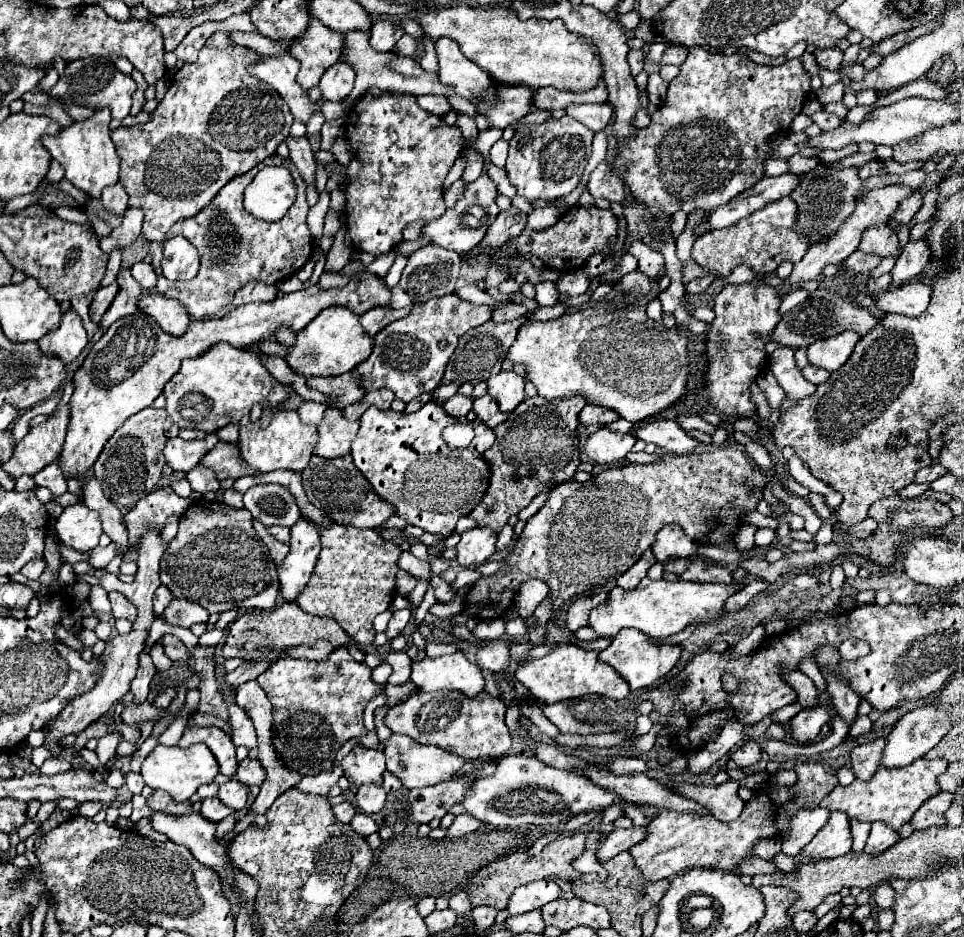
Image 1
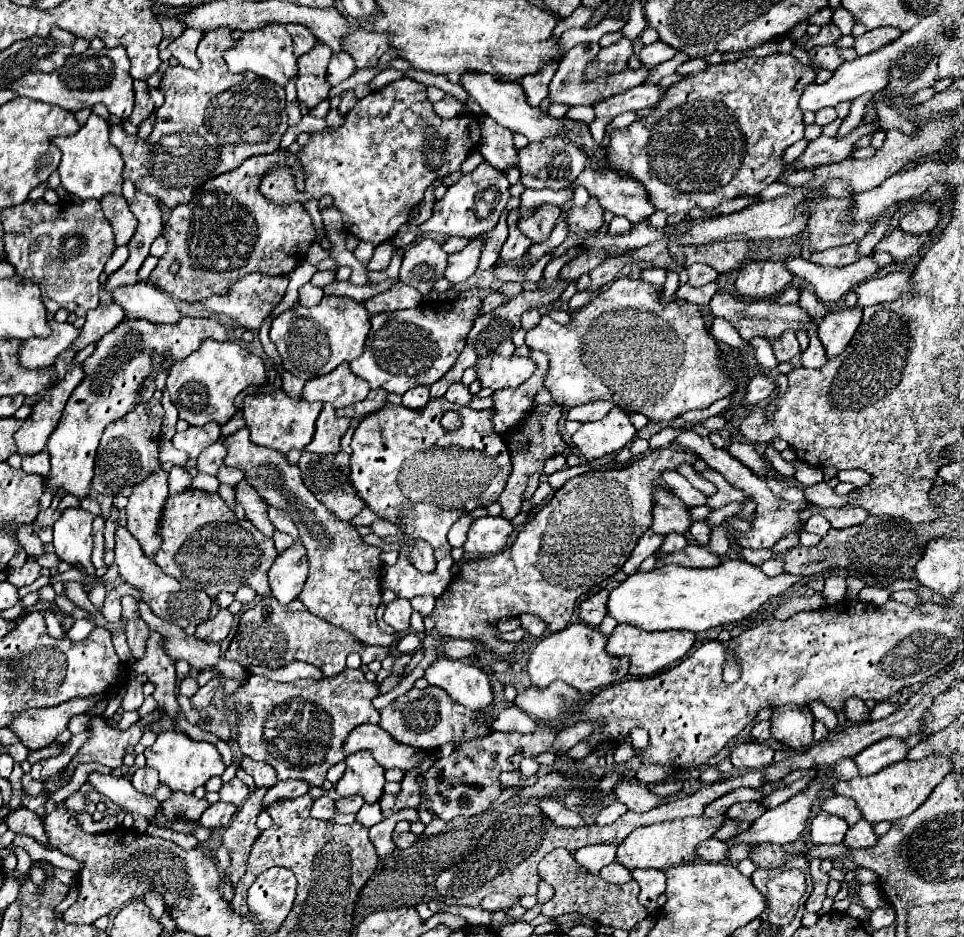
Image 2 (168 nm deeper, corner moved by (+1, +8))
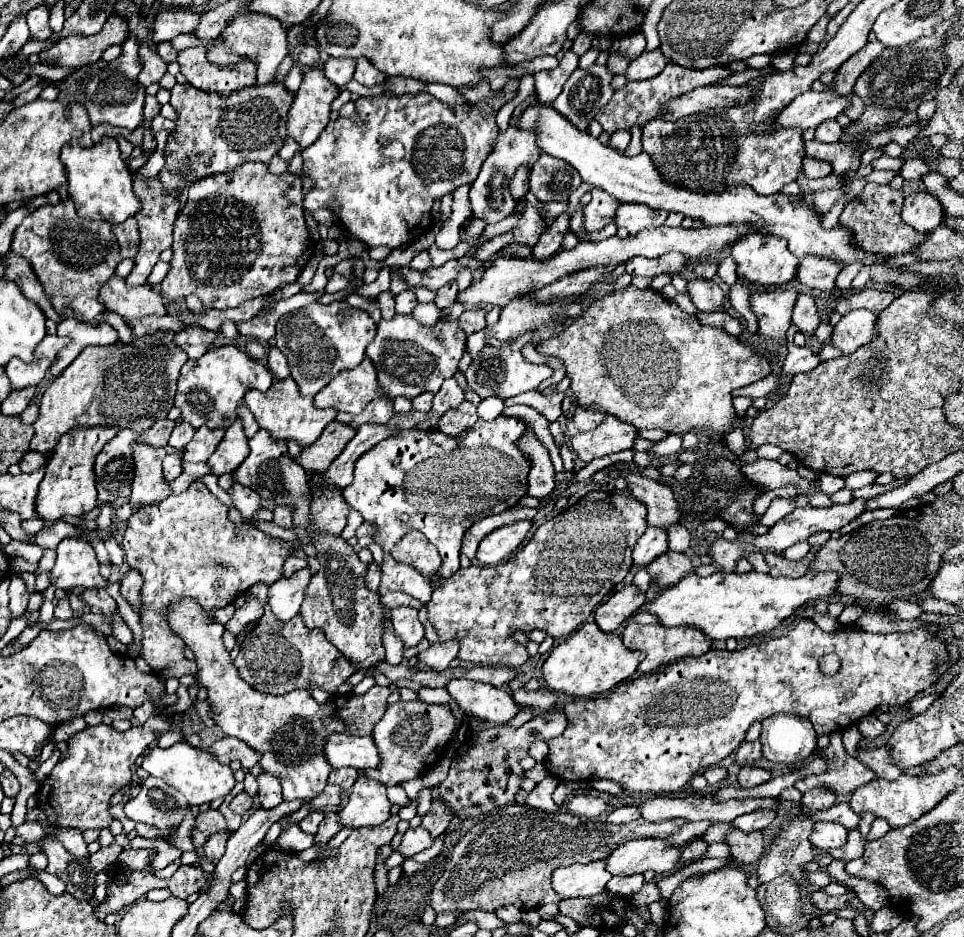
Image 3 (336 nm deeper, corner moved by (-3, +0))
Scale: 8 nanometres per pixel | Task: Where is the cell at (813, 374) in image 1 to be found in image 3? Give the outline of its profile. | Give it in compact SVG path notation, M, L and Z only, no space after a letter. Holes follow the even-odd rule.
M799 294L799 300L795 302L795 308L793 308L793 324L803 334L813 334L815 332L815 328L819 326L819 316L817 316L813 296Z

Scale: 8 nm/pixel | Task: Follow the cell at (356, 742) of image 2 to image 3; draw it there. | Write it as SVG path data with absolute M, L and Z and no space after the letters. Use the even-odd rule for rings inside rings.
M331 734L327 736L327 744L323 746L323 754L331 768L351 766L357 770L375 768L379 764L377 748L371 736L347 736L347 734Z

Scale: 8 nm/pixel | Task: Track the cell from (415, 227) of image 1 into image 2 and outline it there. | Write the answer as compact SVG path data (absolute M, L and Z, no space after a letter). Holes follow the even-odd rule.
M435 180L433 184L431 184L425 191L424 193L424 199L423 201L416 207L417 209L413 211L410 215L410 218L413 221L413 224L420 225L423 222L427 221L431 215L432 215L432 210L433 210L433 202L435 202L435 197L433 195L433 191L436 187L441 184L441 180ZM415 212L420 212L419 215L417 215Z

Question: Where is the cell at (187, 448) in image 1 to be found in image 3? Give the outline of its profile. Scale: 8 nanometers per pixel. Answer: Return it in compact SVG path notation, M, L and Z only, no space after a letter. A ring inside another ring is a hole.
M199 428L193 440L185 446L185 462L207 462L209 456L219 446L219 442L223 440L223 436L225 436L225 430Z

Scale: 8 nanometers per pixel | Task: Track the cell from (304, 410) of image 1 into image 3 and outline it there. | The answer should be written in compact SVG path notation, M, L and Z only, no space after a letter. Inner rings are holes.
M267 346L267 366L275 374L275 378L279 378L279 380L289 376L287 360L285 360L283 352L279 348L275 348L275 346Z

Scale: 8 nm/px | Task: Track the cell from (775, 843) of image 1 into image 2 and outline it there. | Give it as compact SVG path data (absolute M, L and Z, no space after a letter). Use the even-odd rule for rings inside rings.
M725 820L725 824L715 832L715 838L719 838L721 842L729 842L729 840L733 840L735 836L743 834L747 828L749 828L749 824L733 822L733 820Z

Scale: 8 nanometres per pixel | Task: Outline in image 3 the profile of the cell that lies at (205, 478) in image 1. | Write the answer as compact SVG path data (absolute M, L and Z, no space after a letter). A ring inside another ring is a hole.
M235 420L227 432L213 456L209 458L209 466L215 476L221 474L231 474L243 460L249 456L249 446L247 446L247 436L243 434L243 426L239 420Z

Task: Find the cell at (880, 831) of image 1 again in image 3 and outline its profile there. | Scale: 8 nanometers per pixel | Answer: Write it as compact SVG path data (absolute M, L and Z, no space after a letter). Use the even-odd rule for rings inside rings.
M851 830L849 836L847 836L847 844L831 850L829 854L837 860L849 862L849 860L855 860L855 858L839 858L839 856L863 856L863 852L865 852L865 840L861 838L859 830Z

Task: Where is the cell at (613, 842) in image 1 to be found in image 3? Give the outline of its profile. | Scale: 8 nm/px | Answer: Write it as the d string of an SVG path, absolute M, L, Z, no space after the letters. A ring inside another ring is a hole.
M605 860L591 864L571 864L553 872L553 888L561 900L595 896L605 890L611 874L605 870Z

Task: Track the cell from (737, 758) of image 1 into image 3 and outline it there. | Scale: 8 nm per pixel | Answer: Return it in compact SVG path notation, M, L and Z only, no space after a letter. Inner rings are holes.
M745 766L741 768L739 776L737 776L737 782L741 788L755 788L757 784L763 784L771 778L771 772L769 770L763 770L763 768L755 768L755 766Z

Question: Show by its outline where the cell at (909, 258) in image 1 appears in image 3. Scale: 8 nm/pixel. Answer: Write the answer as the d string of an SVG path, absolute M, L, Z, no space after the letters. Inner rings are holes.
M915 192L905 198L903 204L903 222L913 226L919 232L931 232L941 224L943 208L935 196L929 192Z

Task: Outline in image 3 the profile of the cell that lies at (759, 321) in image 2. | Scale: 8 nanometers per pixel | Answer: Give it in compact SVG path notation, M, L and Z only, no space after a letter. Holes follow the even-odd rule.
M689 280L687 292L699 312L713 312L725 306L725 294L713 280Z

